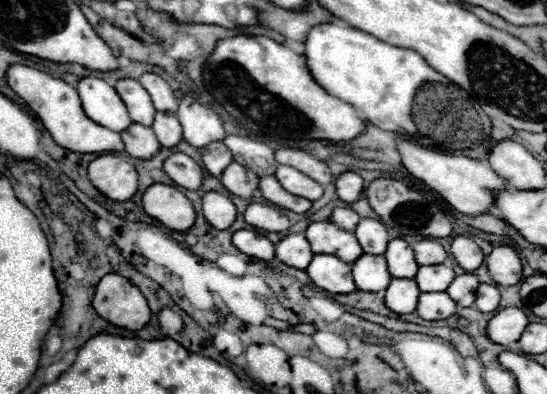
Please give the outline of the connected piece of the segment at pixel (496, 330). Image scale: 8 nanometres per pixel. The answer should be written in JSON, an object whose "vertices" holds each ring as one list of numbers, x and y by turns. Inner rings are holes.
{"vertices":[[504,308,494,314,494,318,488,322,488,336,496,344,510,346,512,342,518,342,524,328,528,326,528,316,520,308]]}

